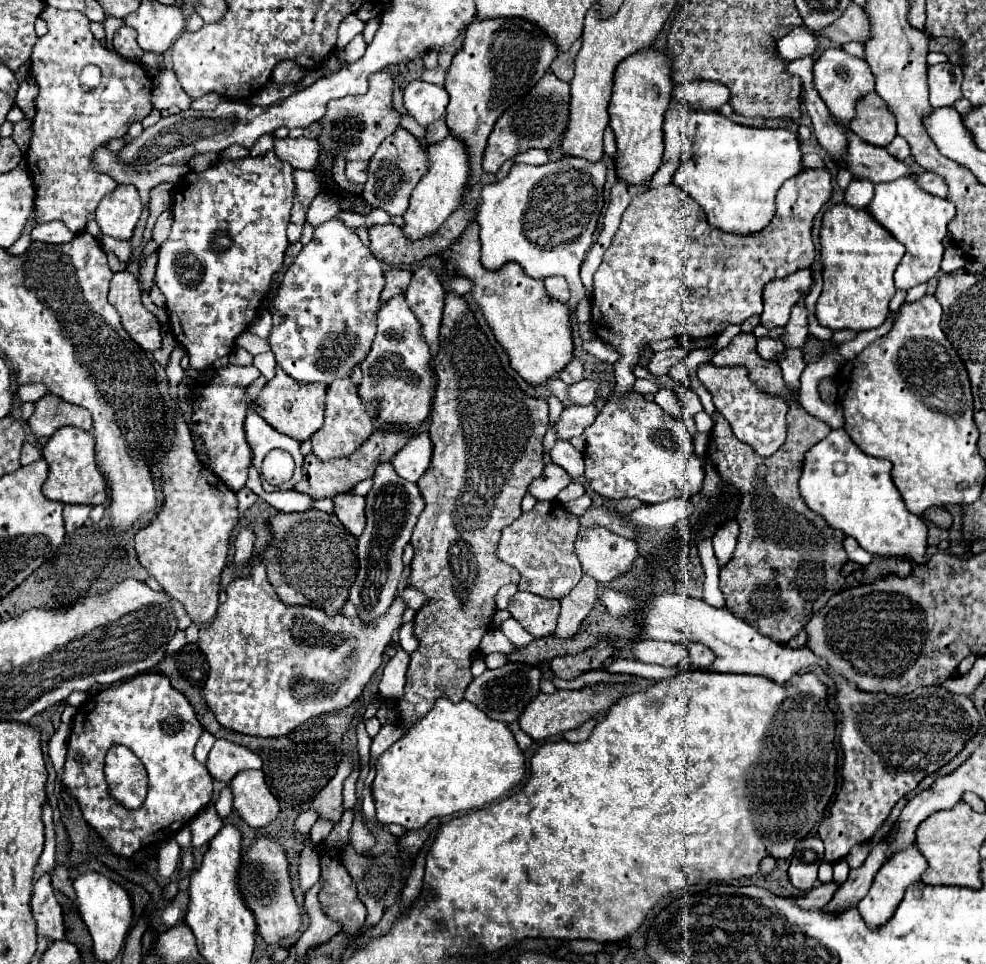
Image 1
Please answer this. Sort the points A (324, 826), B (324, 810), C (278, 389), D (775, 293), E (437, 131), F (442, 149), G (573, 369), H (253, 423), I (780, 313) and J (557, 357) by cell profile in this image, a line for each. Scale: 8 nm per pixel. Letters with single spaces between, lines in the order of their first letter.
A
B
C
D I
E
F
G
H
J

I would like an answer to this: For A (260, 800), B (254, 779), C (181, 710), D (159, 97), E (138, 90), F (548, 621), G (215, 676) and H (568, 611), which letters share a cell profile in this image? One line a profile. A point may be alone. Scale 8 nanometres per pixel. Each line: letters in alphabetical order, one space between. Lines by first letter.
A B
C
D
E
F
G
H

